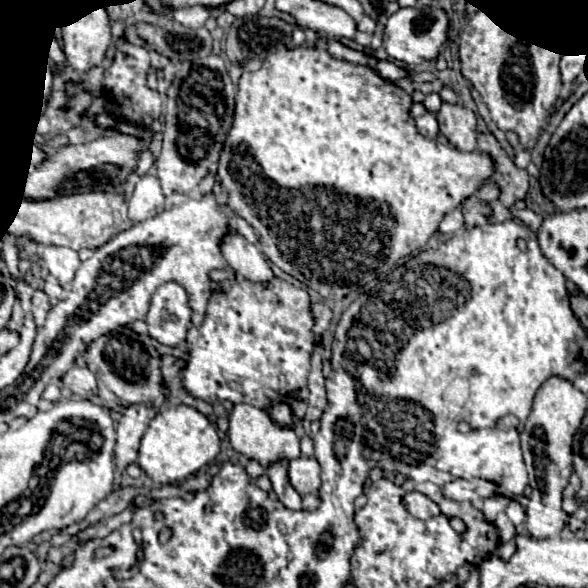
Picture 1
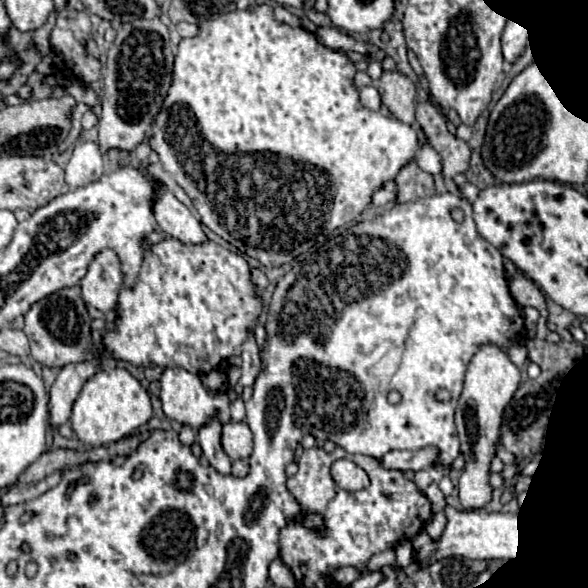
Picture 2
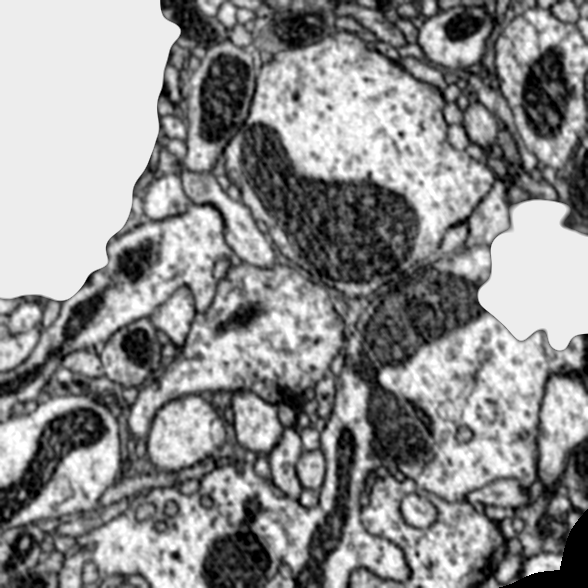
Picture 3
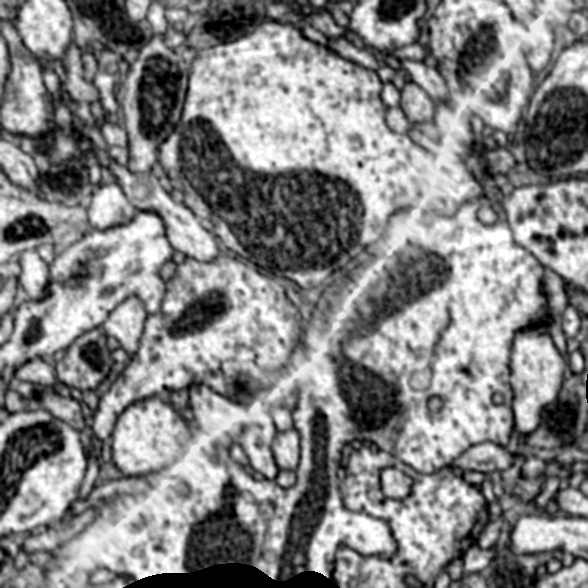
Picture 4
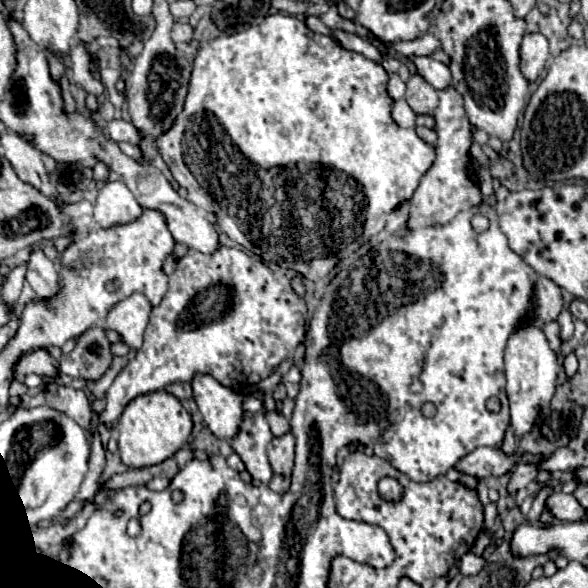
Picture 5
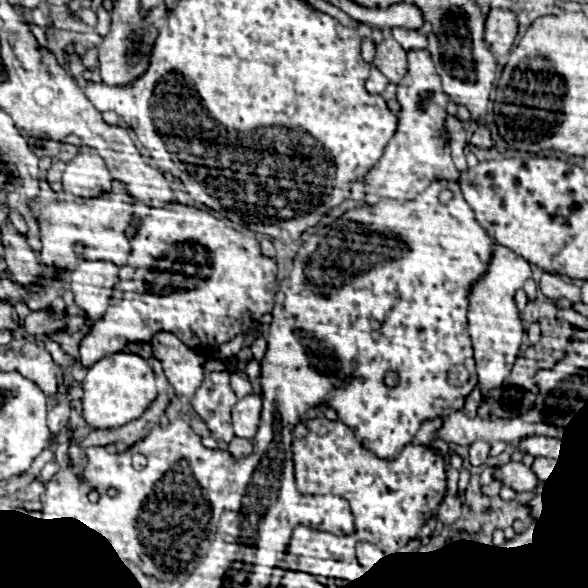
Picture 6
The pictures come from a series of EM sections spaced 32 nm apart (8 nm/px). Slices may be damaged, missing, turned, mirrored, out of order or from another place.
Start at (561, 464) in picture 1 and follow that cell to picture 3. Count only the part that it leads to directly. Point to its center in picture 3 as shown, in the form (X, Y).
(567, 413)

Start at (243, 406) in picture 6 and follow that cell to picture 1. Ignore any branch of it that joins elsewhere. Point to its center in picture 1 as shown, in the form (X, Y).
(305, 473)

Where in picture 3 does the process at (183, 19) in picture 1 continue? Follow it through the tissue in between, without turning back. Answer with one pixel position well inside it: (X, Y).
(227, 15)

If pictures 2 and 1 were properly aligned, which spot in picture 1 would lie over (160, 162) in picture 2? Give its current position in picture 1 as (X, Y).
(221, 196)

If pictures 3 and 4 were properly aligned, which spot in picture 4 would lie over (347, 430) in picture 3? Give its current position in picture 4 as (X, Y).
(319, 409)

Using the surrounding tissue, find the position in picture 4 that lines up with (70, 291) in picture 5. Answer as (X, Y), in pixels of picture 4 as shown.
(65, 297)

